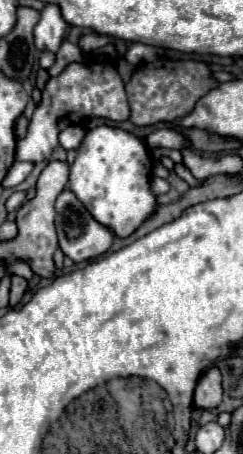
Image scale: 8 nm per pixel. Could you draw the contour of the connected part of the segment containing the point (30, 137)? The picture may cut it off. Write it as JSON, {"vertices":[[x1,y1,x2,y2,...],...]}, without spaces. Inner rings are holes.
{"vertices":[[108,61,96,63,72,63,64,69,62,75,52,77,42,93,42,101,32,115,28,135,18,141,16,159,18,161,42,161,58,147,58,133,68,119,68,125,74,119,82,117,104,117,112,121,126,121,130,117,130,107,126,101,126,91,120,75]]}

